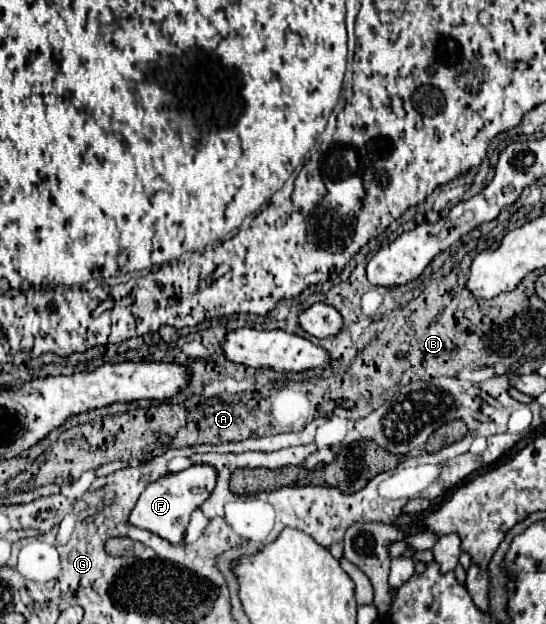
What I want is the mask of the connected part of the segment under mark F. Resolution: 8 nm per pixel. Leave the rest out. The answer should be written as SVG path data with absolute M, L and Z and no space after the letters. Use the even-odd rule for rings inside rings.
M194 464L178 474L162 476L156 482L148 484L148 488L140 494L130 514L130 524L168 540L172 546L178 546L188 528L190 514L198 506L202 506L204 500L208 500L208 496L214 490L214 484L216 484L216 470L212 466L202 466L202 464Z

